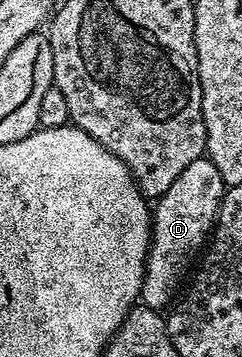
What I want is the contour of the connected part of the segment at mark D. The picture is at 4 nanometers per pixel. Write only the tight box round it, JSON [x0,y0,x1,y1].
[142,156,224,311]

